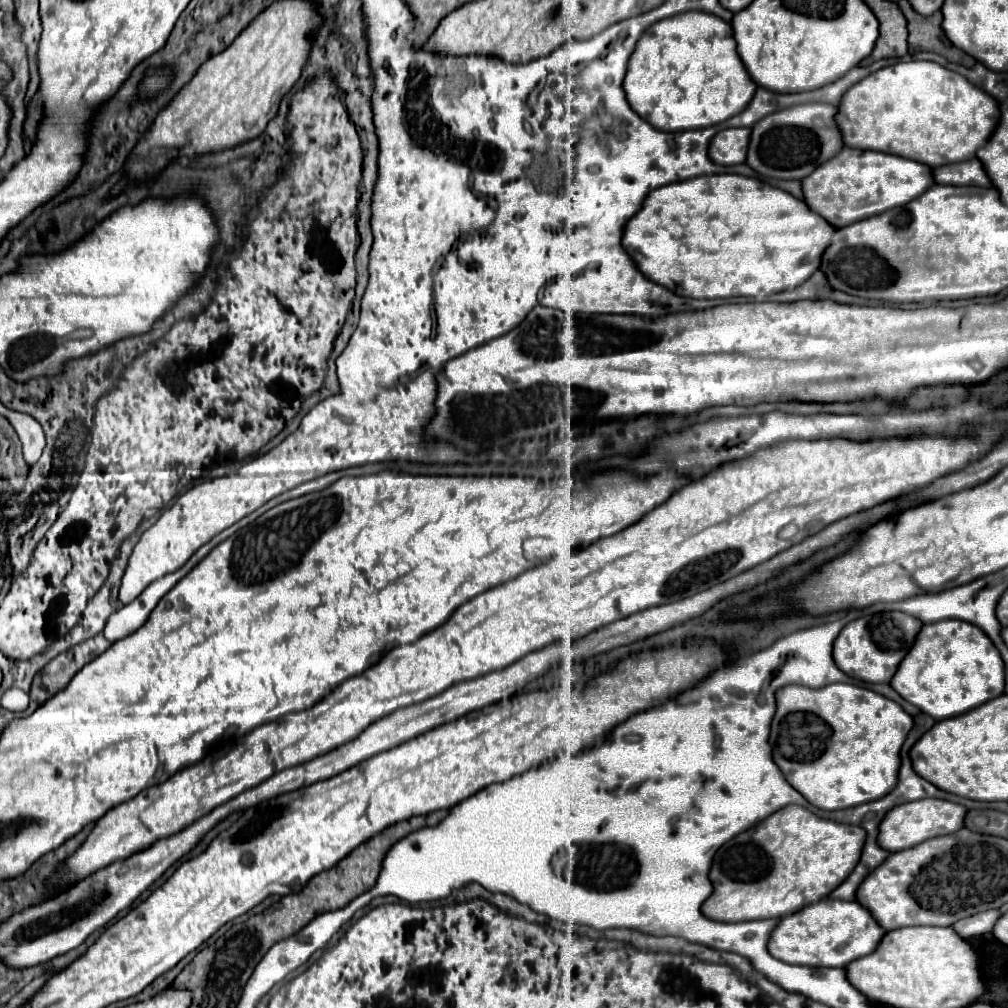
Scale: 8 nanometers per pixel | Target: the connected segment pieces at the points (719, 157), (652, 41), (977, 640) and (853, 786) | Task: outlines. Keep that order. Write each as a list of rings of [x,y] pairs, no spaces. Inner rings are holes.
[[[724,129],[712,141],[708,155],[718,165],[738,165],[746,161],[750,129]]]
[[[702,11],[680,13],[648,27],[636,43],[624,79],[630,107],[660,131],[718,125],[742,113],[756,87],[736,53],[732,27]]]
[[[940,621],[924,625],[914,651],[898,667],[890,685],[920,711],[936,721],[962,715],[1004,693],[1004,663],[984,631],[966,621]]]
[[[834,683],[822,689],[788,685],[776,693],[776,703],[778,709],[772,719],[770,733],[774,763],[782,769],[788,783],[806,797],[808,803],[824,811],[838,811],[876,801],[898,785],[900,749],[914,727],[914,719],[898,703],[850,683]]]

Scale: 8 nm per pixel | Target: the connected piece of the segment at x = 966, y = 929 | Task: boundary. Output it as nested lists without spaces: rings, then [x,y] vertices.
[[[998,909],[996,911],[982,911],[978,915],[972,915],[972,917],[956,921],[952,927],[958,931],[958,935],[962,935],[964,939],[970,939],[970,937],[978,937],[978,935],[990,933],[1000,915],[1002,913]]]

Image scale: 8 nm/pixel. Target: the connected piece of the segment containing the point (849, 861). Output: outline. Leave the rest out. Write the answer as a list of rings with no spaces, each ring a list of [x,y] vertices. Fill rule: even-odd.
[[[800,805],[782,807],[718,849],[710,869],[714,893],[702,905],[702,913],[728,923],[792,915],[844,883],[862,857],[864,841],[866,831],[858,825],[822,819]]]

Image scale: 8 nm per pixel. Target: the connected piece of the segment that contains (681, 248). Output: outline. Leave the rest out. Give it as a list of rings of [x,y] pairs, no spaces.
[[[702,175],[654,189],[642,209],[626,223],[622,245],[638,269],[654,283],[682,297],[760,297],[802,285],[818,269],[822,251],[830,245],[836,227],[814,215],[802,199],[744,175]]]

